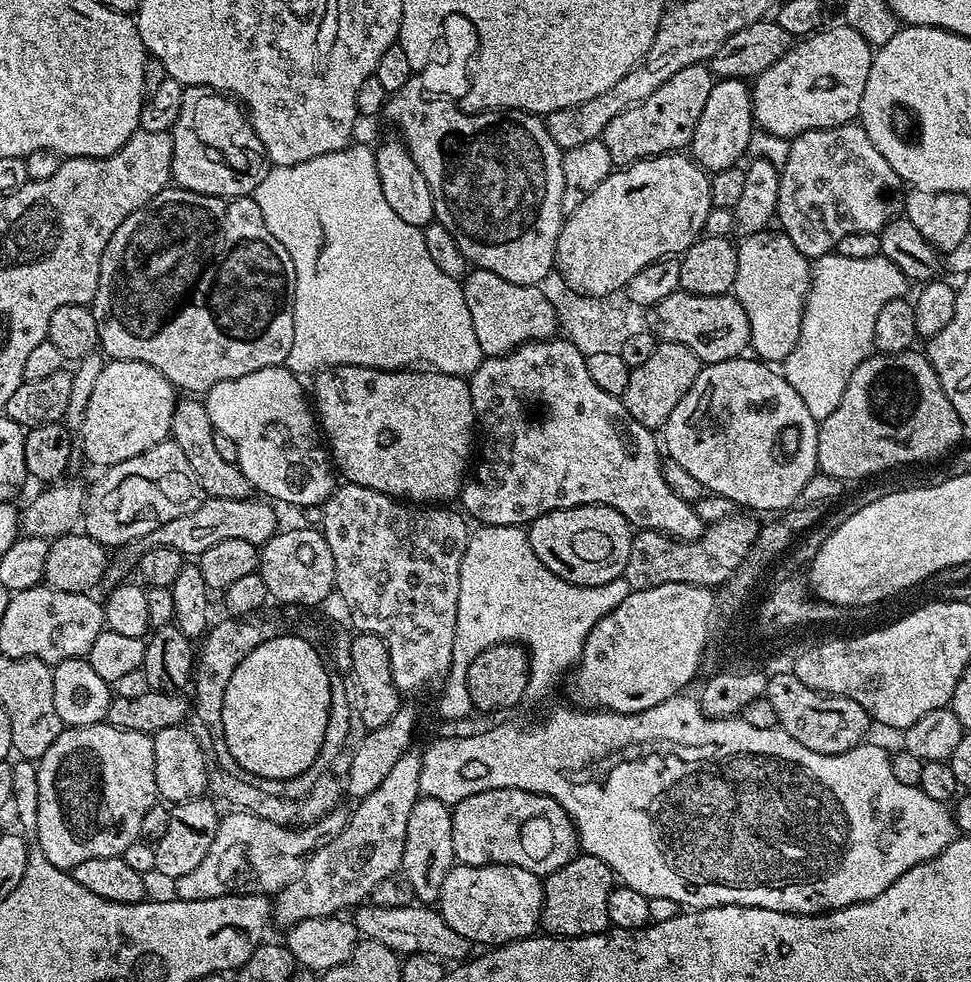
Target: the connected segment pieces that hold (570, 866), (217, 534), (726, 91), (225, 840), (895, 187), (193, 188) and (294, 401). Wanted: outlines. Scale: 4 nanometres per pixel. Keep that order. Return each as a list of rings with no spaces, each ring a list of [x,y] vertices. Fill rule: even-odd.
[[[577,854],[566,866],[543,877],[544,901],[539,927],[550,936],[589,936],[608,931],[606,901],[614,887],[610,866],[587,854]]]
[[[210,496],[204,499],[202,506],[198,506],[198,510],[190,510],[190,514],[181,514],[166,522],[166,526],[158,526],[158,530],[150,530],[150,534],[135,541],[134,548],[137,553],[142,553],[154,546],[170,546],[186,558],[199,558],[203,552],[210,550],[210,546],[218,546],[218,542],[226,542],[230,538],[242,538],[242,542],[263,546],[278,531],[276,512],[271,506],[264,498],[243,500]]]
[[[717,79],[710,98],[706,98],[702,118],[698,118],[698,126],[694,126],[690,155],[709,174],[735,168],[745,159],[753,131],[751,87],[742,80]]]
[[[339,804],[318,822],[301,826],[272,823],[235,810],[225,813],[201,865],[173,881],[175,897],[179,900],[201,901],[202,898],[242,893],[275,895],[300,872],[305,859],[327,843],[334,842],[334,839],[342,834],[351,816],[351,813],[343,808],[344,806]]]
[[[859,123],[804,132],[789,143],[788,157],[780,168],[779,231],[785,232],[806,257],[835,253],[846,234],[879,234],[885,222],[901,211],[900,188],[900,175],[878,154],[878,146],[870,142],[870,134]]]
[[[185,87],[182,110],[178,110],[178,122],[172,127],[171,134],[174,142],[171,183],[177,188],[207,196],[252,196],[268,173],[269,158],[245,109],[235,99],[213,92],[211,88]]]
[[[284,366],[254,370],[254,374],[242,374],[242,378],[218,382],[203,401],[213,429],[234,442],[238,449],[236,463],[257,493],[296,508],[312,508],[323,505],[336,491],[338,476],[329,449],[322,443],[305,385],[303,388],[296,380],[297,373]]]

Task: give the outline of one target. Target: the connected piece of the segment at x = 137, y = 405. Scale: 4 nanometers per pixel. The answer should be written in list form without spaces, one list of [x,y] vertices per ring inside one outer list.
[[[108,360],[102,374],[98,374],[90,402],[86,402],[86,414],[78,433],[78,444],[84,447],[85,458],[103,470],[169,439],[177,399],[177,389],[154,366],[133,360]]]

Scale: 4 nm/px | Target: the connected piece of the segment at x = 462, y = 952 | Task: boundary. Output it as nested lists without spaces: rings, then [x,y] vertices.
[[[365,902],[351,913],[350,920],[355,924],[357,933],[363,939],[378,942],[401,958],[419,955],[433,956],[435,960],[455,966],[469,959],[470,956],[469,940],[462,938],[462,934],[458,934],[458,930],[450,930],[450,926],[444,921],[439,911],[426,904],[413,902],[410,906],[387,908]]]

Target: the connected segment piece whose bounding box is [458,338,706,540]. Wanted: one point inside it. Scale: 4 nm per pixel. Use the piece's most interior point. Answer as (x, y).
(553, 439)

